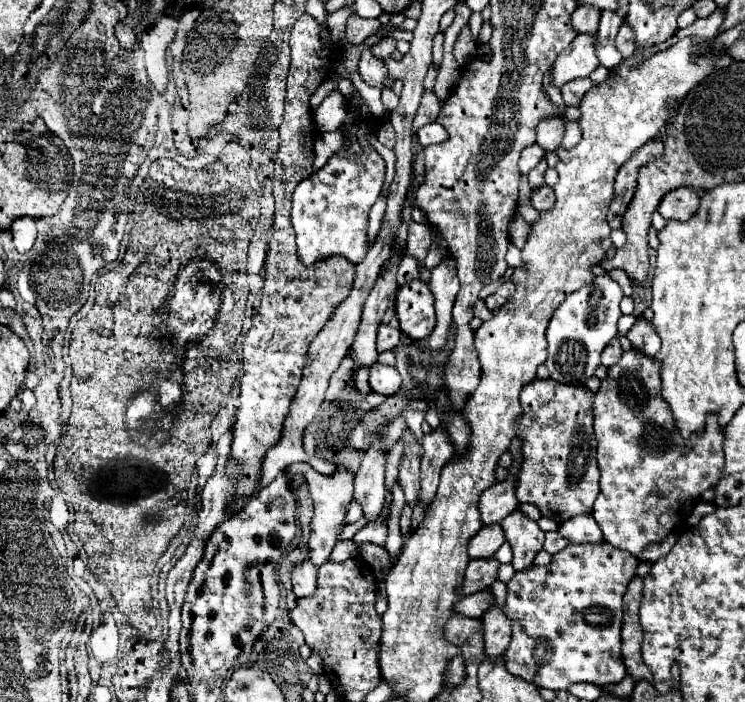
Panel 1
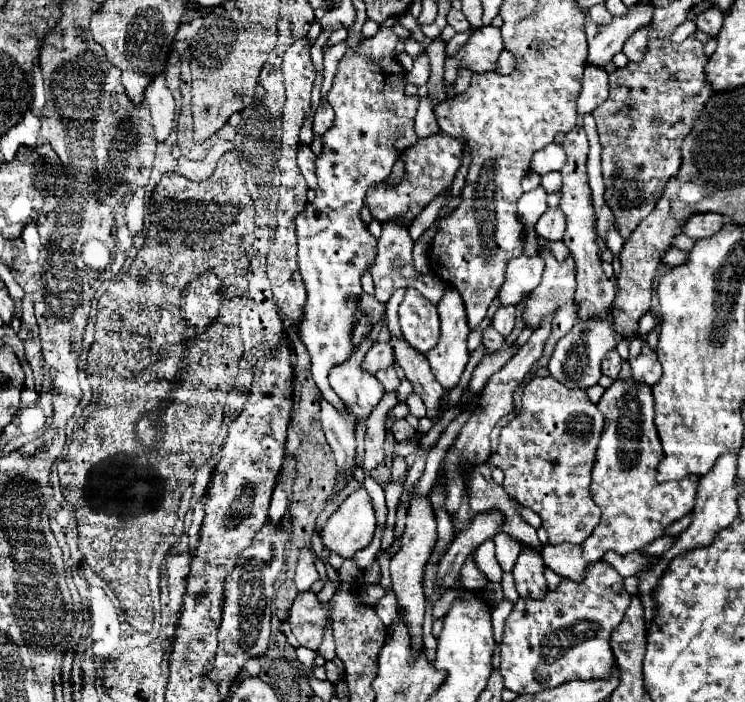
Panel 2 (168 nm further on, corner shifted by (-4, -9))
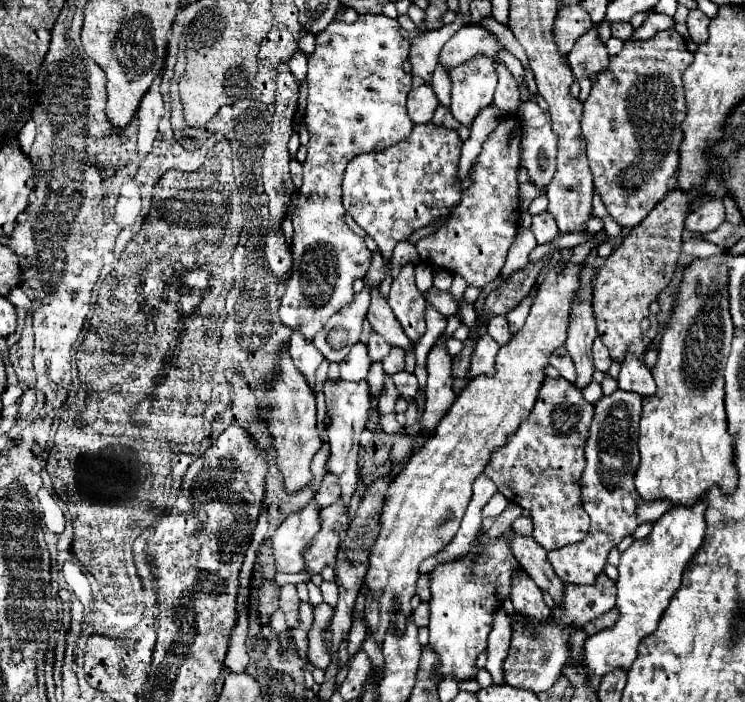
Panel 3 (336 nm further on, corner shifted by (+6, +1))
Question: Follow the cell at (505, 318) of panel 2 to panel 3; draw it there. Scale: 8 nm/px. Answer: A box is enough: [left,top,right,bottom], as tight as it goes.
[488,315,512,345]

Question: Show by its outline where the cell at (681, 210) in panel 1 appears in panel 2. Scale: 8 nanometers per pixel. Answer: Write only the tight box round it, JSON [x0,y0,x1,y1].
[682,213,724,239]

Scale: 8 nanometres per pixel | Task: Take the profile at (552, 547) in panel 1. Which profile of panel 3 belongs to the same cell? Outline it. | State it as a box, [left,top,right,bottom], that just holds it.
[548,389,670,585]

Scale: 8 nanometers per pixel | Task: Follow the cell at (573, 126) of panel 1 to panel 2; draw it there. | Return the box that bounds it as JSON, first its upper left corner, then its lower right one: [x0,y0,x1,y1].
[560,129,616,319]

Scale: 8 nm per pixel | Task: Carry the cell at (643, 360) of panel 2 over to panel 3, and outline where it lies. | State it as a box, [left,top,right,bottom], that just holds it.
[618,353,656,397]

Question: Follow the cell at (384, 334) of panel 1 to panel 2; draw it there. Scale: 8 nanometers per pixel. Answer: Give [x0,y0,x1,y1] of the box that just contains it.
[362,343,394,373]

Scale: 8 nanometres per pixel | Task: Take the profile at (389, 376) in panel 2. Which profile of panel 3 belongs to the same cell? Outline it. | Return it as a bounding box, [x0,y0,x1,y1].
[366,333,390,361]

